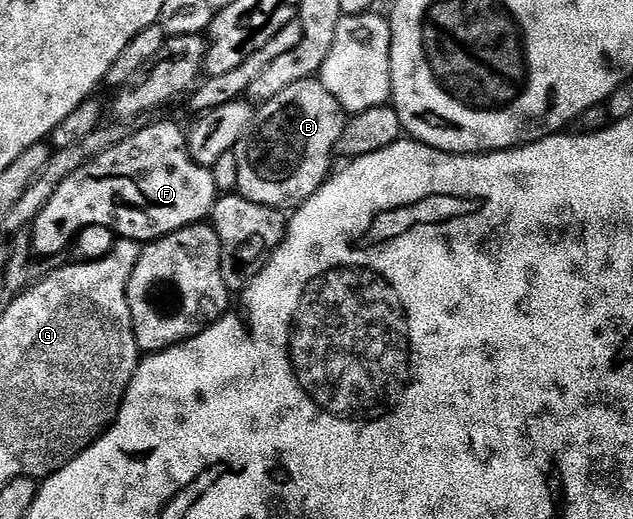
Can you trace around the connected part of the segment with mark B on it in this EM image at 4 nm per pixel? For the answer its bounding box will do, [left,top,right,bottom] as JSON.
[234,79,348,210]

